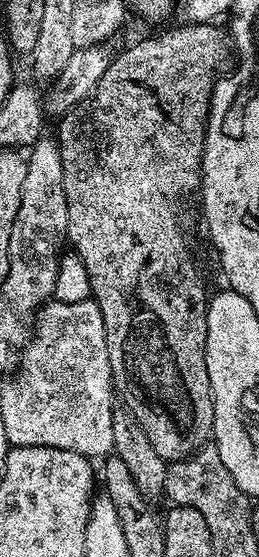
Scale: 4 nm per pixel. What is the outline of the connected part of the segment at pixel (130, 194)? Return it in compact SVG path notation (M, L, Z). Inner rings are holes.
M190 22L182 25L184 28L173 28L169 32L163 33L161 36L155 36L152 40L139 40L136 44L131 44L124 50L120 56L116 55L112 59L111 65L105 70L105 74L101 74L101 82L97 82L97 86L93 86L93 90L80 104L70 108L62 117L63 120L59 124L59 136L57 135L57 143L59 153L61 154L61 170L63 171L63 181L65 182L65 202L69 206L69 222L67 223L67 244L72 248L74 255L79 256L83 260L85 270L89 274L89 282L91 283L91 294L95 301L95 305L101 310L101 318L105 322L105 330L107 331L107 353L109 354L109 366L111 367L111 378L113 381L114 391L117 393L118 399L121 401L122 407L131 413L137 423L141 426L141 430L145 434L145 438L149 438L149 446L153 446L153 450L157 450L157 454L161 454L161 458L168 462L173 460L184 460L187 456L191 456L195 451L204 447L212 439L213 436L213 398L211 397L211 387L209 386L209 374L205 366L205 334L207 333L207 301L209 292L203 289L203 280L199 277L199 268L191 261L191 248L187 245L187 236L183 233L183 224L179 221L179 204L175 199L179 196L179 184L191 188L200 183L201 169L203 167L203 143L205 142L205 134L207 133L207 115L211 109L211 91L215 88L216 80L220 79L223 67L227 64L227 48L229 52L229 36L226 31L223 32L215 22L206 24L193 24Z

